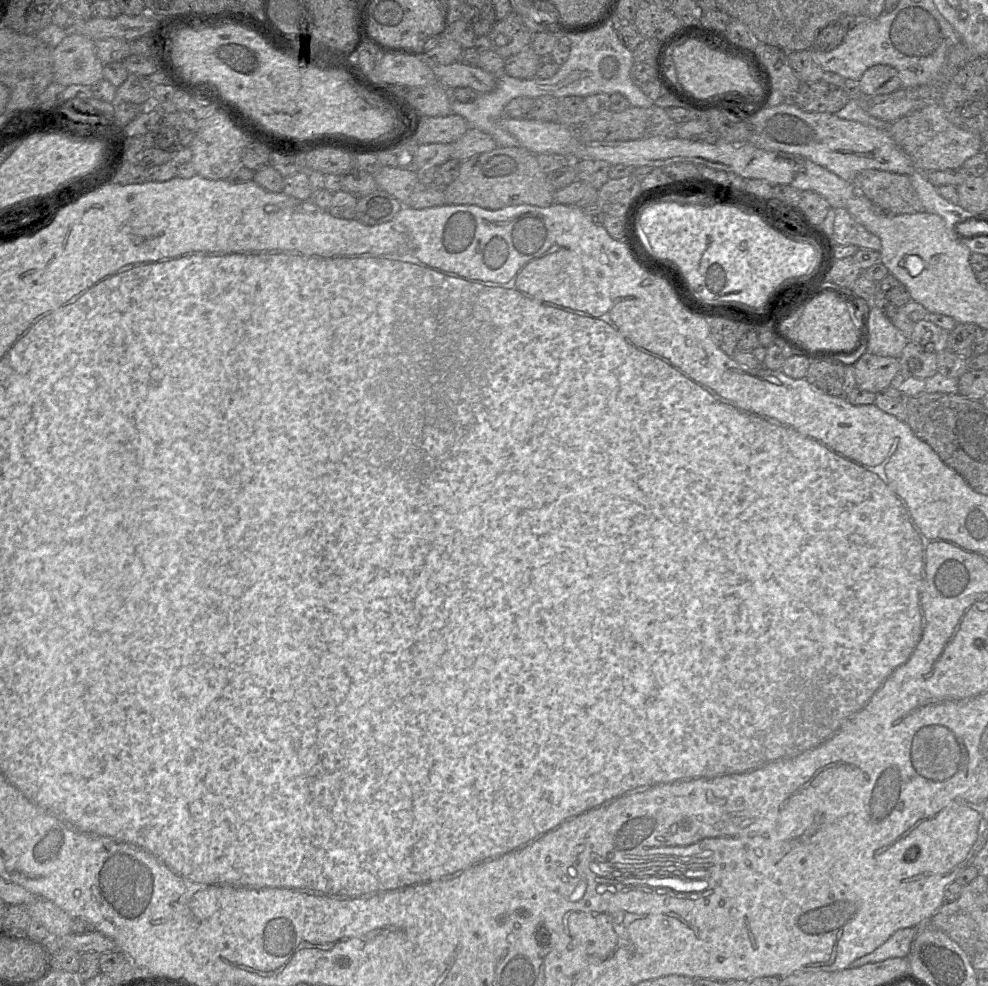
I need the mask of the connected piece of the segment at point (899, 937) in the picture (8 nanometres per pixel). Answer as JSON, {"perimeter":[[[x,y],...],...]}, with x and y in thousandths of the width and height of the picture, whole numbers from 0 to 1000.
{"perimeter":[[[927,940],[912,941],[906,944],[886,963],[864,974],[858,981],[868,981],[877,977],[890,976],[903,971],[918,971],[927,948]]]}

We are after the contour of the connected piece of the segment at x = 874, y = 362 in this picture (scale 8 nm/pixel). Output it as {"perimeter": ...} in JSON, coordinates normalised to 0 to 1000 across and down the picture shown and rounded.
{"perimeter":[[[874,359],[865,369],[867,392],[886,400],[894,398],[911,378],[909,363]]]}

